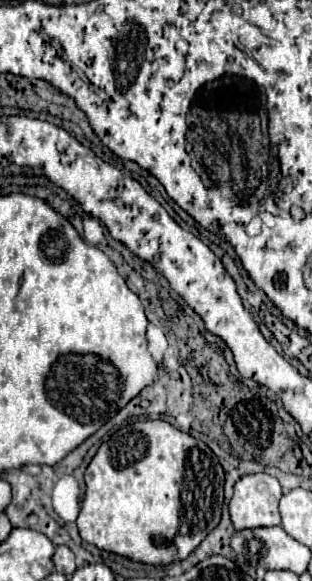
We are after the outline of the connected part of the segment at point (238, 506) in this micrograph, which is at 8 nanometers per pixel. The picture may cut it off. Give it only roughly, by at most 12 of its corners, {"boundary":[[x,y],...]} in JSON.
{"boundary":[[268,473],[234,485],[236,531],[280,525],[282,487]]}

